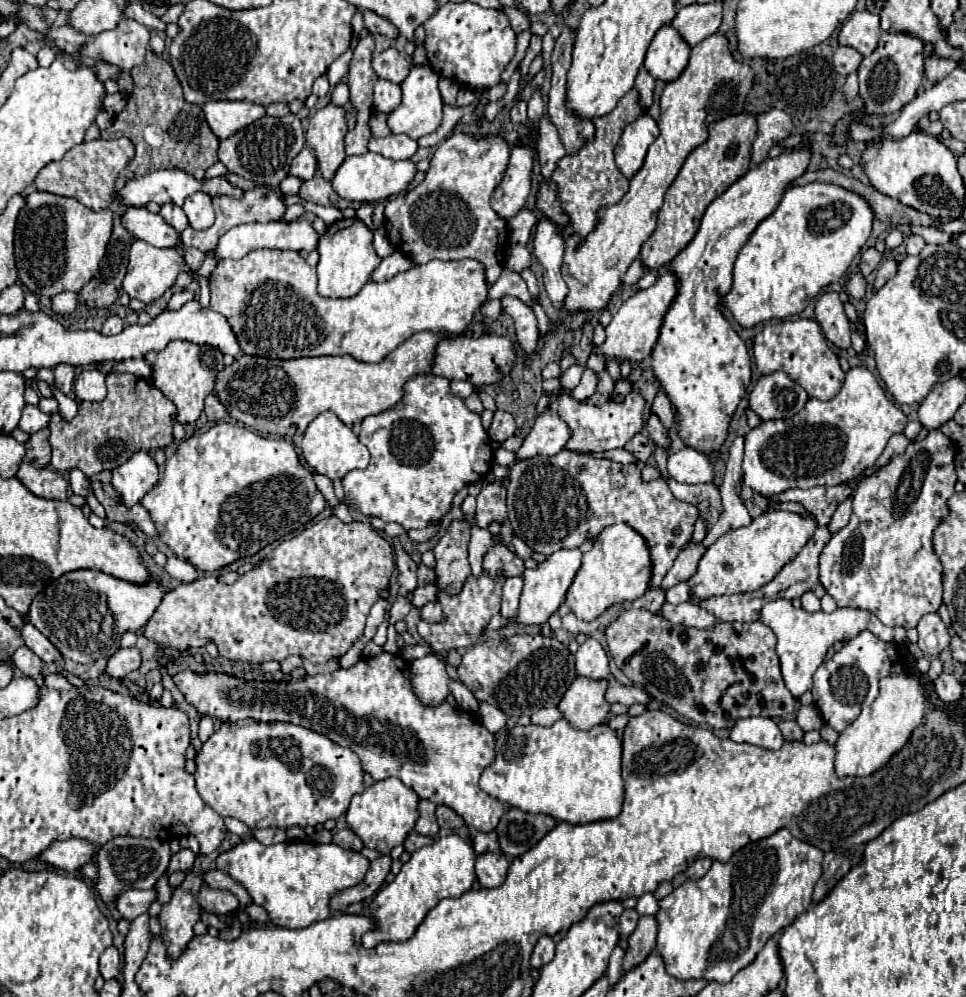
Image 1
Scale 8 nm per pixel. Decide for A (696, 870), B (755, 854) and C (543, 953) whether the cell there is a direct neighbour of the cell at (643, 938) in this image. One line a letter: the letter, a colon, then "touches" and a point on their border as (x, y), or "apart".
A: apart
B: touches (657, 932)
C: apart

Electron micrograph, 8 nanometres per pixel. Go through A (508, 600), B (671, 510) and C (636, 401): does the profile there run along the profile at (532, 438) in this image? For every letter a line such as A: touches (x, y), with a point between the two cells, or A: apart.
A: apart
B: touches (540, 455)
C: touches (564, 422)

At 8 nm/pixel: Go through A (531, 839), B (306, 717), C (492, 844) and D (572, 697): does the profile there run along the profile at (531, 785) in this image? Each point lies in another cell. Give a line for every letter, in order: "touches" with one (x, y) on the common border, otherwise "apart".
A: touches (533, 813)
B: touches (483, 772)
C: apart
D: touches (582, 729)

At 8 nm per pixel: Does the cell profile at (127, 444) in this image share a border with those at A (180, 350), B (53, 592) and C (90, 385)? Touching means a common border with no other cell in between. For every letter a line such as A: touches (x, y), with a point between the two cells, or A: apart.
A: touches (167, 399)
B: apart
C: touches (104, 397)

